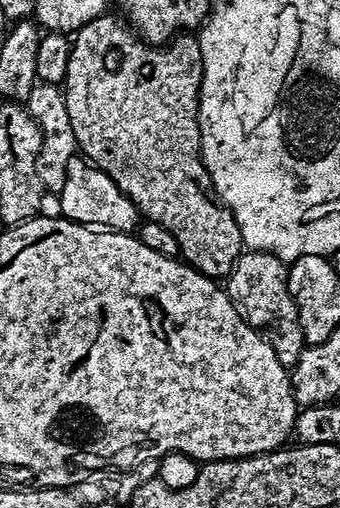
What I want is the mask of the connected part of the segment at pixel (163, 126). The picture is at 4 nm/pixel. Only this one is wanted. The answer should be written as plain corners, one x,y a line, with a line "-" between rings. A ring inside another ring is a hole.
109,16
96,17
77,30
71,41
73,50
67,63
63,92
77,148
92,164
109,174
109,178
133,200
133,206
142,218
167,227
171,235
175,235
175,243
181,248
180,256
188,264
207,277
228,278
243,246
233,213
210,192
209,172
201,162
201,42
193,35
178,35
171,43
154,47
142,41
124,20

